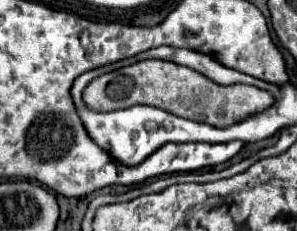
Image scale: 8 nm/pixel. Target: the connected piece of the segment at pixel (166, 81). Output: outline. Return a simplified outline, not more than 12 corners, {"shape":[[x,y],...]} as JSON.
{"shape":[[141,60],[85,88],[93,110],[151,104],[217,128],[271,108],[261,88],[217,86]]}

